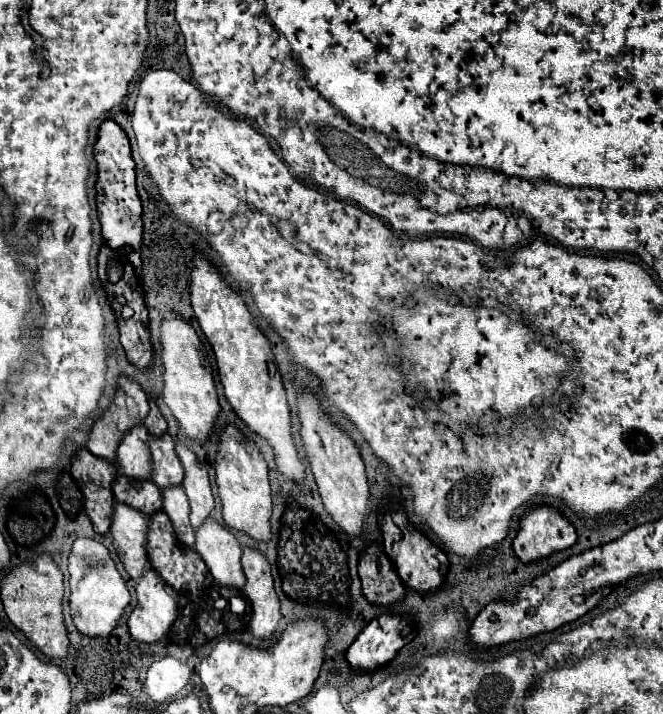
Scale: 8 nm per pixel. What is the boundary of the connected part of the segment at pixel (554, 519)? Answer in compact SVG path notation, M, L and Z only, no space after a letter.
M535 508L523 516L519 534L513 540L513 550L521 562L531 564L571 548L575 540L575 528L557 510Z

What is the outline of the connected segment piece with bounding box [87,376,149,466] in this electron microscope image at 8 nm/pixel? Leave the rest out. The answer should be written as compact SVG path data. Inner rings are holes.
M121 376L117 382L119 382L119 388L117 388L117 394L113 398L113 404L103 414L103 418L93 424L91 436L89 436L89 442L87 442L87 450L91 454L95 454L95 456L99 456L99 458L103 458L103 460L107 460L107 462L111 462L115 466L119 466L117 464L117 446L121 444L121 438L129 432L129 428L143 424L143 420L145 420L145 416L149 412L147 394L139 388L137 382L133 382L131 378L125 378L125 376Z

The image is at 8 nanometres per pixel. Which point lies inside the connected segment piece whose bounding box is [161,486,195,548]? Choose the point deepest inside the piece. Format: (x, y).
(175, 504)

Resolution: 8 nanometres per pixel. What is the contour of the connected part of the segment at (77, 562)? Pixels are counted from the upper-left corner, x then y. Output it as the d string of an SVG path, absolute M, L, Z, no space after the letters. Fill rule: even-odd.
M77 538L69 554L69 574L71 574L69 604L71 604L71 614L77 630L85 636L103 636L103 638L109 636L131 602L127 584L117 572L117 566L109 550L97 540Z

